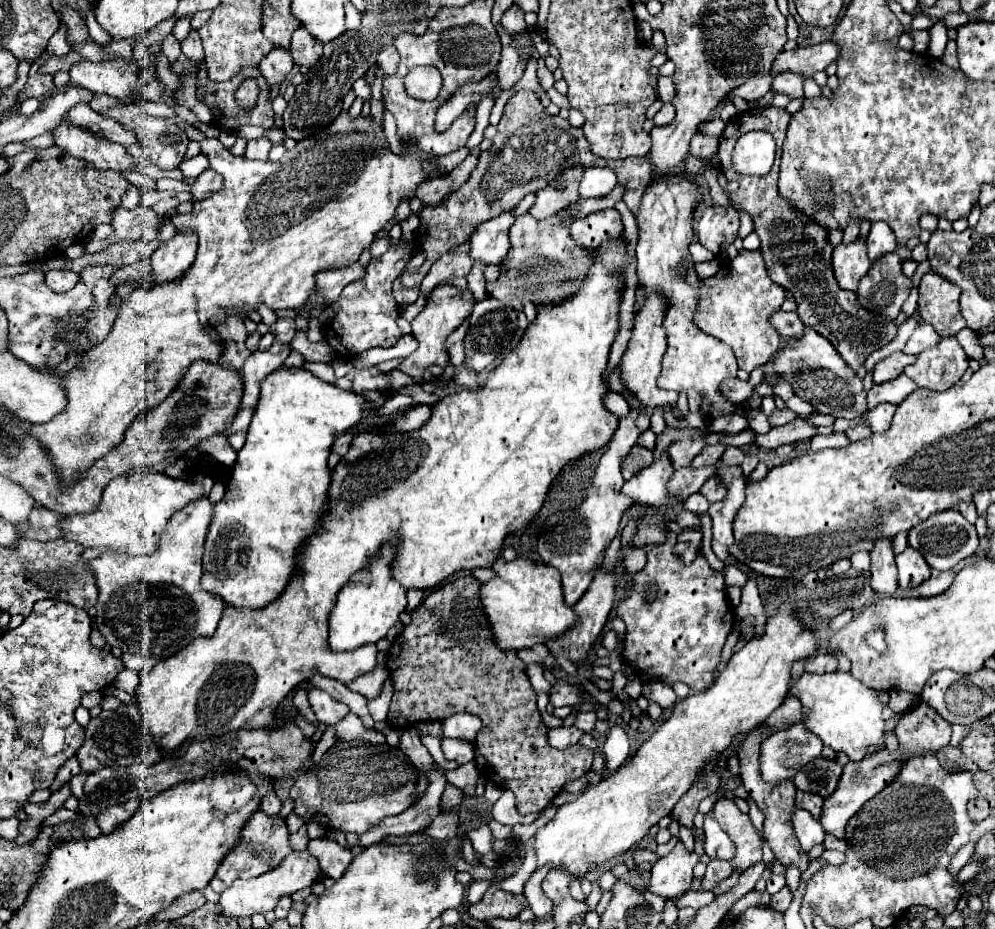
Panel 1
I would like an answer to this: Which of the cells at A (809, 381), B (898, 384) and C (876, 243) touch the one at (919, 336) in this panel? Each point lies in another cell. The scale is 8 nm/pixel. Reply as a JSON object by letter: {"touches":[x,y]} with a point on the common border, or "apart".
{"A":"apart","B":"apart","C":"apart"}

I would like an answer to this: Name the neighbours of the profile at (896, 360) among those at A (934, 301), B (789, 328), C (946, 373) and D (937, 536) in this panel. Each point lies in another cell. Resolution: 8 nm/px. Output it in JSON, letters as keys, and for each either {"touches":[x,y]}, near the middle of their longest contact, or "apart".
{"A":"apart","B":"apart","C":{"touches":[909,364]},"D":"apart"}

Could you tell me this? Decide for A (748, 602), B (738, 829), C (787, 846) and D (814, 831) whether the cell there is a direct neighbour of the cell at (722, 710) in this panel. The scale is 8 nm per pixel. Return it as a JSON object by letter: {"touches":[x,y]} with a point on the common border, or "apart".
{"A":{"touches":[764,631]},"B":"apart","C":{"touches":[753,728]},"D":"apart"}

